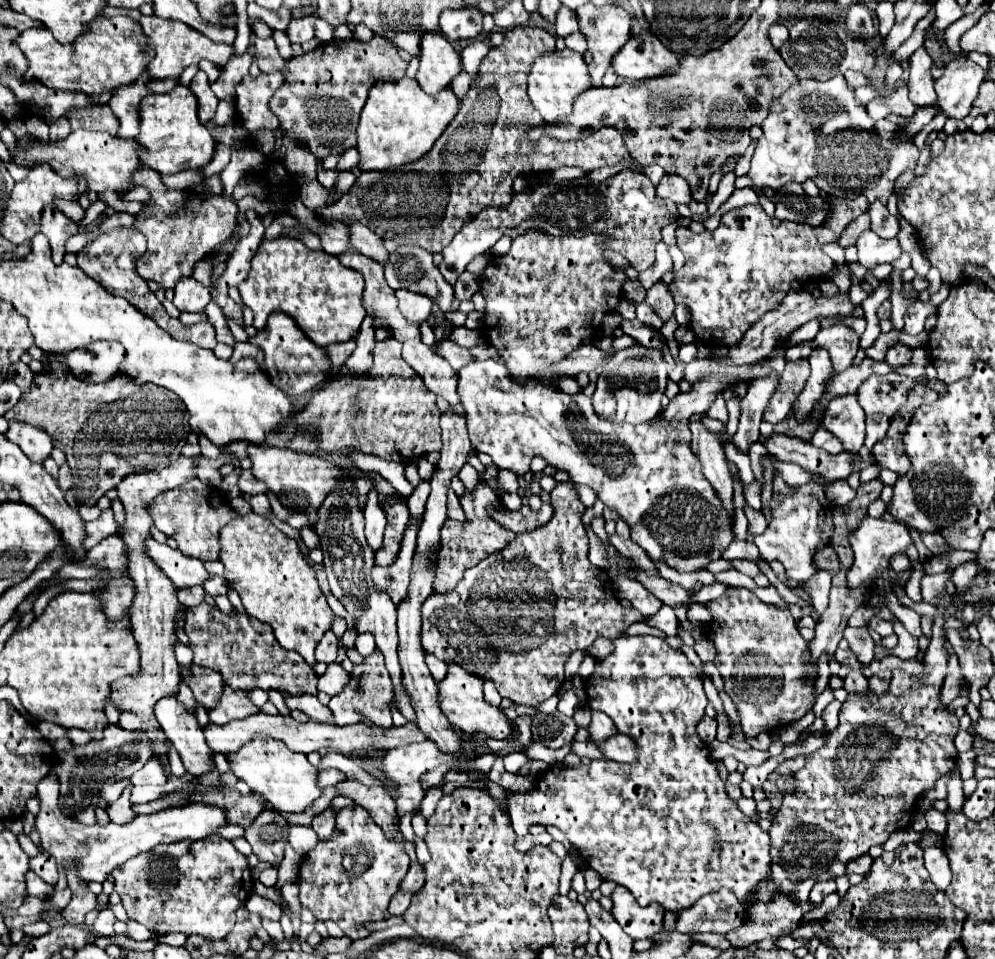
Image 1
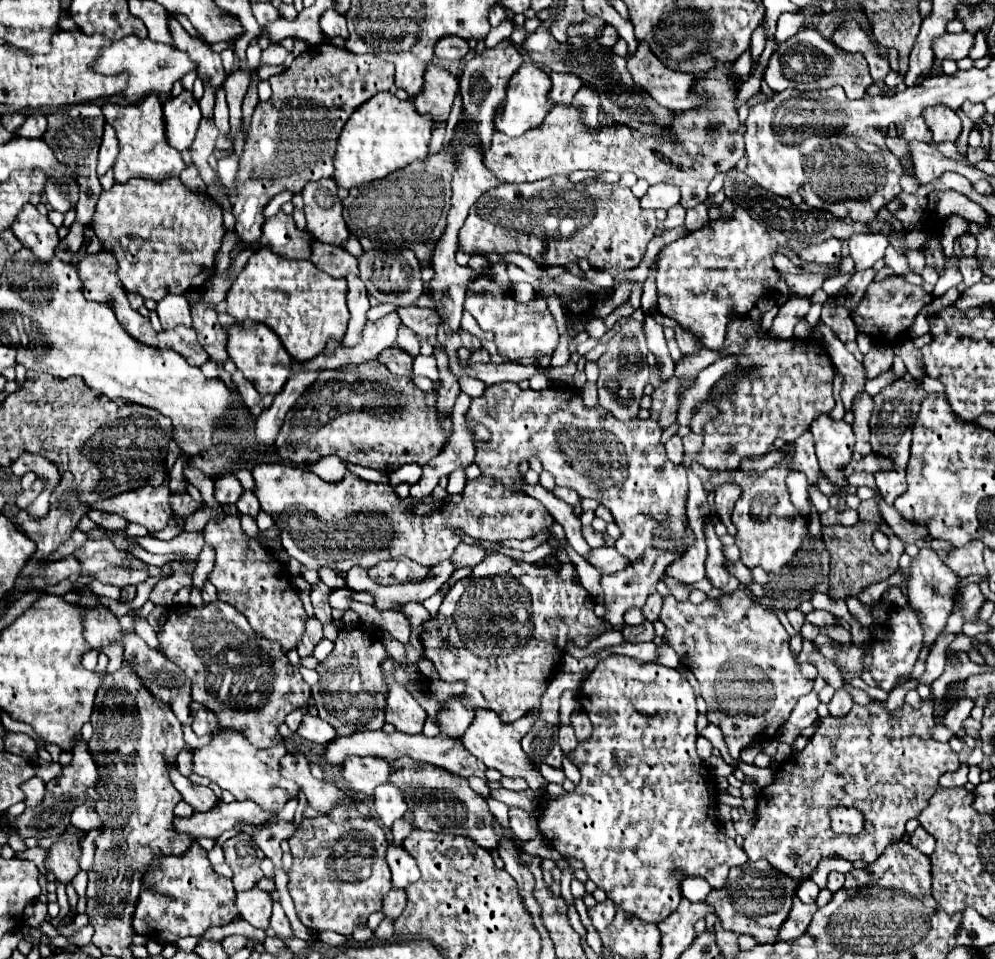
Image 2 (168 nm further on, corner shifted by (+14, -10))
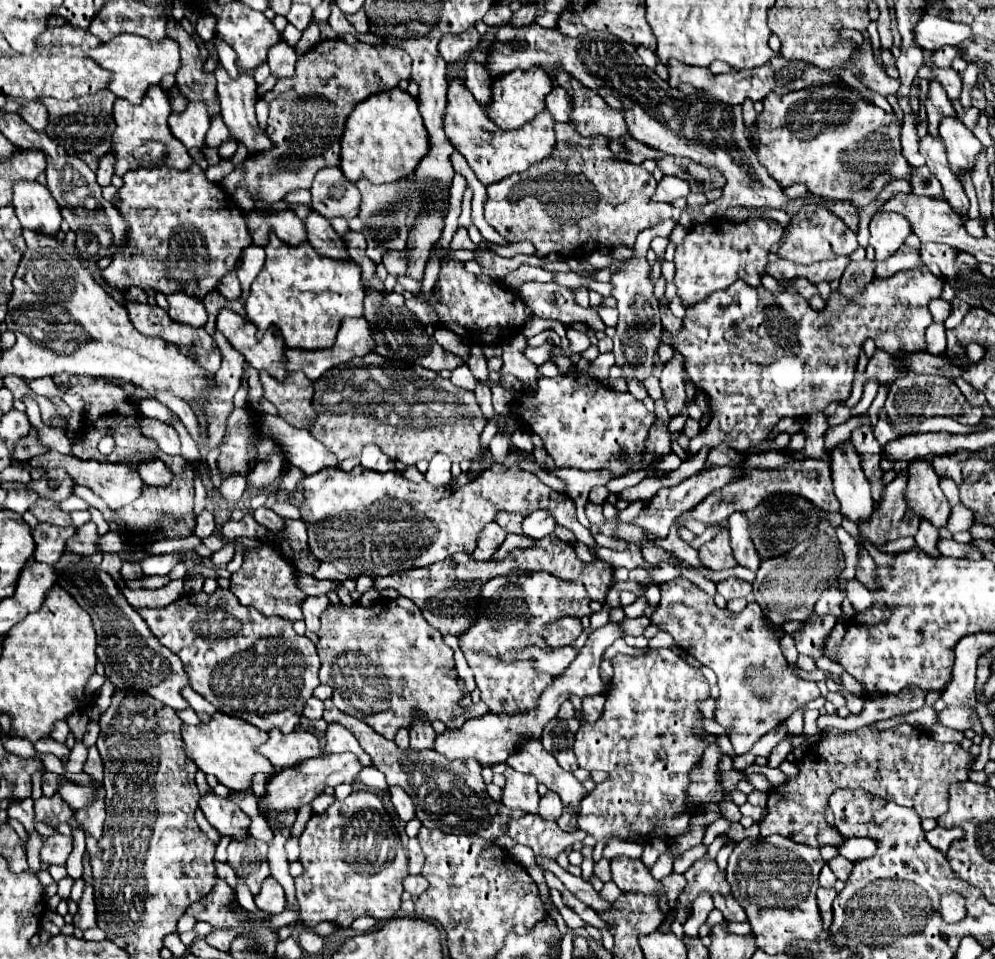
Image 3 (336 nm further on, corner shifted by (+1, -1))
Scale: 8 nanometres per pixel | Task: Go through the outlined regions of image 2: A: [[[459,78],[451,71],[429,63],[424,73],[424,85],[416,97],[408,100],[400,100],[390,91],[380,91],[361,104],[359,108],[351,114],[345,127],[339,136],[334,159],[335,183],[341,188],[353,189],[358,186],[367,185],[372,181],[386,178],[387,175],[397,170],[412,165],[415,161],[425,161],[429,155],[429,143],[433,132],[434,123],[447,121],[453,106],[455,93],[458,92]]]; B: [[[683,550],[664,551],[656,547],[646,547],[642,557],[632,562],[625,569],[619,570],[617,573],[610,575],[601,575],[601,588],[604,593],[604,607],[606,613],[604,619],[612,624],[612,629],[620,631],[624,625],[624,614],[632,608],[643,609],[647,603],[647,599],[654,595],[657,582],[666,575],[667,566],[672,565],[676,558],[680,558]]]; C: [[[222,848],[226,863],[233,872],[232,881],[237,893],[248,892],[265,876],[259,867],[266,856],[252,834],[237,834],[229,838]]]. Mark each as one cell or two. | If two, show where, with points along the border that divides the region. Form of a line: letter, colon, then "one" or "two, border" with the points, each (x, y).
A: two, border (410, 99), (418, 112), (428, 115), (434, 122)
B: one
C: one

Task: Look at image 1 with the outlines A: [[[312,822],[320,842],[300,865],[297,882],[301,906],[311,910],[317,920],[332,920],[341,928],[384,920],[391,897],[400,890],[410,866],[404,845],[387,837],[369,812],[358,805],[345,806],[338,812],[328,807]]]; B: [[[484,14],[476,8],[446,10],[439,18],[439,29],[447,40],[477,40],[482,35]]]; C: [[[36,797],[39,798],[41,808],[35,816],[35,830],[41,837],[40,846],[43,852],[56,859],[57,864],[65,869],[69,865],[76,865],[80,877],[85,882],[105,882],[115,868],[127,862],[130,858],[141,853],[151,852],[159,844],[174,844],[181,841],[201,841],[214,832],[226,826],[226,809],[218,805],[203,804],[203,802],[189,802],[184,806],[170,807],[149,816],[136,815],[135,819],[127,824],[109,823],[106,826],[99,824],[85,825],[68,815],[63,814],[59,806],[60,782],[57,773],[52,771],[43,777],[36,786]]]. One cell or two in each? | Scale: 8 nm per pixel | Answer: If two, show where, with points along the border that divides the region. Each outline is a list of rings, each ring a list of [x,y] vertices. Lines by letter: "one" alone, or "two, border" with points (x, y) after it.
A: two, border (336, 812), (332, 830), (326, 839), (320, 841)
B: one
C: one

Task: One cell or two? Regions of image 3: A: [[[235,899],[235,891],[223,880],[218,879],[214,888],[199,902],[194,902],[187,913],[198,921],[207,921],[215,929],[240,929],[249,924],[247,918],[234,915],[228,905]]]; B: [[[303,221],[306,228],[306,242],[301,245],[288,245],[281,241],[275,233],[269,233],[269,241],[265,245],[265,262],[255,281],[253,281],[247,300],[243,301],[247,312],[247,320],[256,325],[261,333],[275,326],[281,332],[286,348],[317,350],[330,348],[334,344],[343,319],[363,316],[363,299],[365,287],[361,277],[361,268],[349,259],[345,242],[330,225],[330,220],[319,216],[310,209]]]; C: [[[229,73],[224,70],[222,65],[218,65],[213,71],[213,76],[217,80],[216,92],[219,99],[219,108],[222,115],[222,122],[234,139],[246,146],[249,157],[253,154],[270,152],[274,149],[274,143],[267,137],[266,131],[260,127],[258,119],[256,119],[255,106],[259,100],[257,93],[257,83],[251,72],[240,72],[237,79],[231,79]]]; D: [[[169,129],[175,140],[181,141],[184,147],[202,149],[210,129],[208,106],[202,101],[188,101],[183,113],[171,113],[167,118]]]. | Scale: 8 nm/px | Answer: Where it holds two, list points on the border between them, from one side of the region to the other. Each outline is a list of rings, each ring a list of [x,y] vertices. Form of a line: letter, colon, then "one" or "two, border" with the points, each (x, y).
A: one
B: two, border (307, 239), (320, 254), (333, 258), (348, 259)
C: one
D: one

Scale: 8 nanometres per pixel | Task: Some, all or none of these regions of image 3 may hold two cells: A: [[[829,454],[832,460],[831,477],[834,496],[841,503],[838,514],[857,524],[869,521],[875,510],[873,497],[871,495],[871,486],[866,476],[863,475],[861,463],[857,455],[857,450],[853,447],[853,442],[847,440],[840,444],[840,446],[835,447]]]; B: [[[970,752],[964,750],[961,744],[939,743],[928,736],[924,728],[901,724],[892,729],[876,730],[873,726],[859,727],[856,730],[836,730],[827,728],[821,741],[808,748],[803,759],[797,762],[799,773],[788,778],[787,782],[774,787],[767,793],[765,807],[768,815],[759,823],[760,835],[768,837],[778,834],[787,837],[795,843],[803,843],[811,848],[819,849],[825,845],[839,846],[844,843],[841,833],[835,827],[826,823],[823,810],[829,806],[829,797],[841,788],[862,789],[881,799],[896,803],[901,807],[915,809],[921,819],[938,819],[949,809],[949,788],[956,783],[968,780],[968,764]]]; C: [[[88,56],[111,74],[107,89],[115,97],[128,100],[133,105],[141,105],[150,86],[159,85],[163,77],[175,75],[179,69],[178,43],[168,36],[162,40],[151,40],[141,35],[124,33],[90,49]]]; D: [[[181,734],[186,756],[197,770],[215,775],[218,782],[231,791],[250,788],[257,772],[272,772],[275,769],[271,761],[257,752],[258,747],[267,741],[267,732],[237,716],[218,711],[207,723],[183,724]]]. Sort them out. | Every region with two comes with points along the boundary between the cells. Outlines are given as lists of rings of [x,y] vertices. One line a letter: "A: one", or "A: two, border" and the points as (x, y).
A: one
B: one
C: one
D: one

